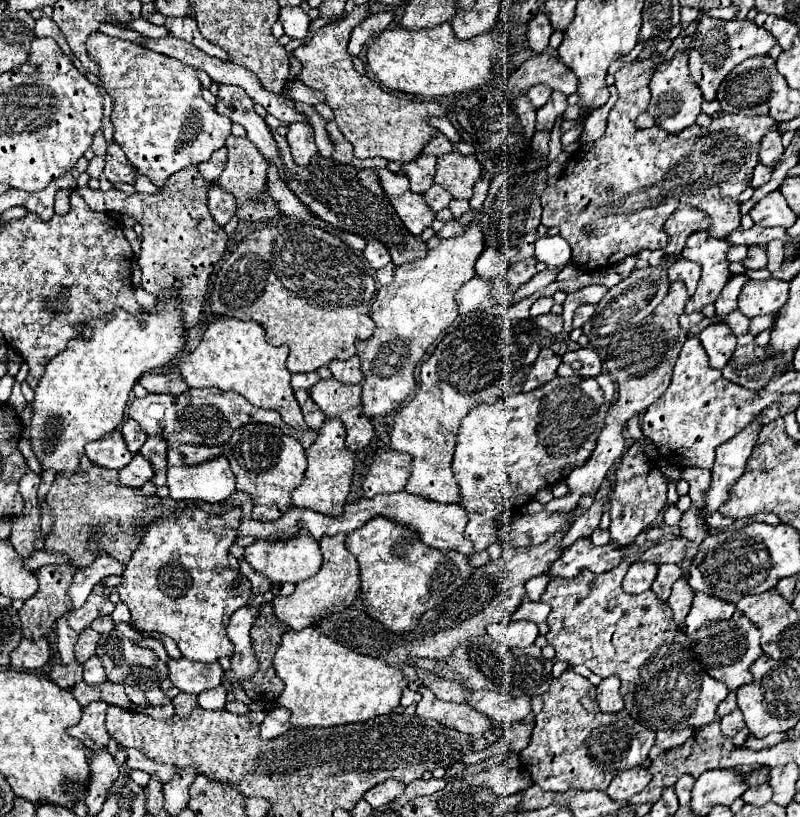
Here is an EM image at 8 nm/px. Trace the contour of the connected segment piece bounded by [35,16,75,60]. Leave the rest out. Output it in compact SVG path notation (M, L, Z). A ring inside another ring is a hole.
M47 16L39 18L39 20L37 20L37 26L35 26L35 34L37 34L37 36L51 36L53 40L57 40L57 44L61 46L65 55L71 58L71 60L75 60L75 58L73 58L73 53L69 48L69 44L65 42L65 36L61 34L59 26L57 26L51 18L47 18Z

